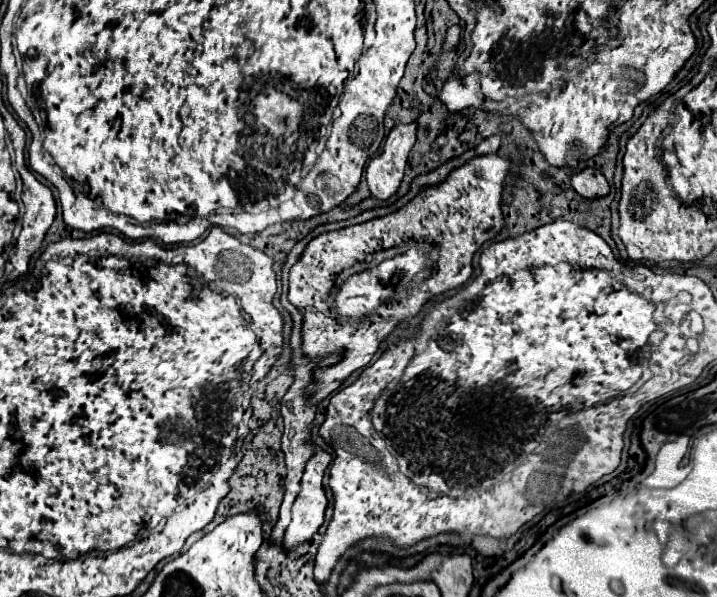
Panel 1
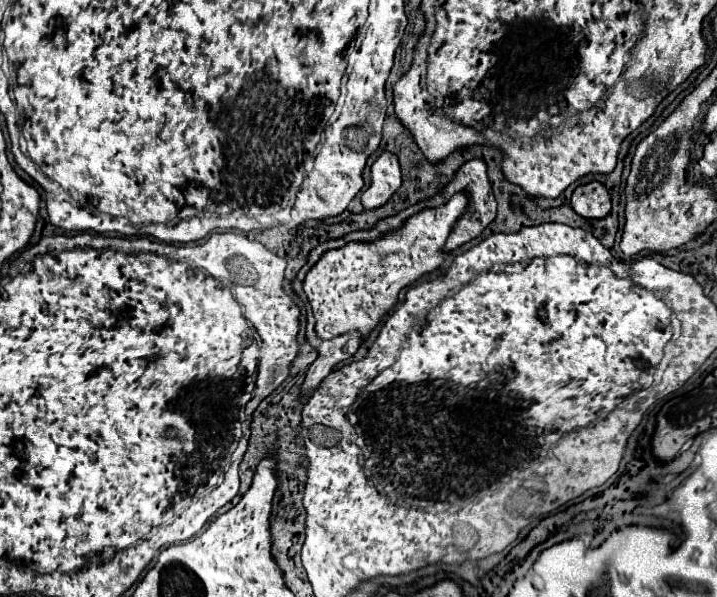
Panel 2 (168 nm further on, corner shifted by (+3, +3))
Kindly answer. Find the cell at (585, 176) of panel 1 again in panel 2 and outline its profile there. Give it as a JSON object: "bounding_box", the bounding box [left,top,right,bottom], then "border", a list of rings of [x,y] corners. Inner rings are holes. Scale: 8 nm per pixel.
{"bounding_box":[571,183,611,219],"border":[[[587,183],[573,191],[571,207],[583,219],[603,219],[611,213],[611,197],[601,183]]]}

